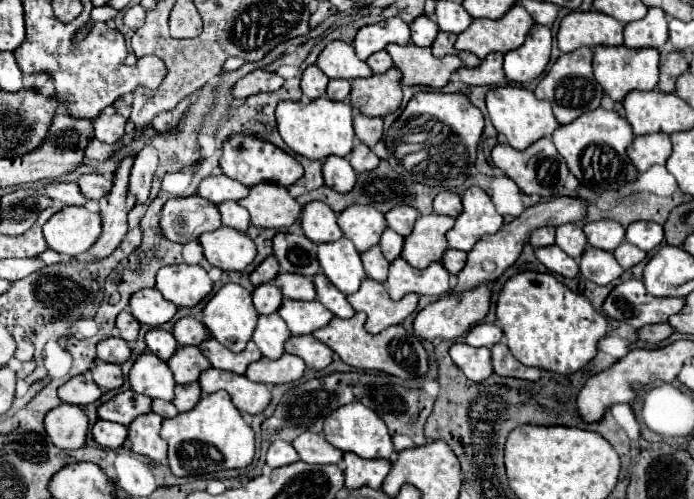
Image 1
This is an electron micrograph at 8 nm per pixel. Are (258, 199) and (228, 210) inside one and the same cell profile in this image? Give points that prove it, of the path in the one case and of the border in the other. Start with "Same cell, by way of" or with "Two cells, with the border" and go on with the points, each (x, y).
Two cells, with the border (238, 202), (243, 208), (246, 208), (249, 211), (251, 225)

